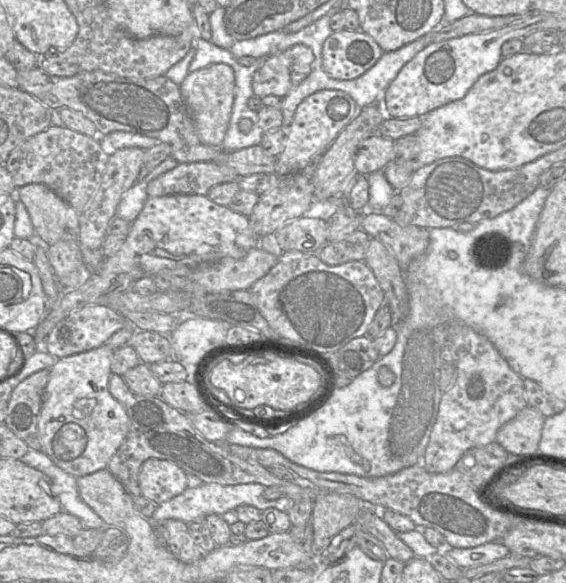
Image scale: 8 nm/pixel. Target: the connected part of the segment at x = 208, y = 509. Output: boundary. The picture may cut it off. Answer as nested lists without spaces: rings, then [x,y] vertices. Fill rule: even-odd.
[[[203,483],[195,488],[187,487],[181,494],[157,505],[151,521],[153,524],[157,524],[169,519],[174,519],[188,524],[194,521],[202,521],[206,516],[211,514],[222,515],[225,512],[234,510],[241,505],[254,506],[261,511],[268,508],[275,508],[285,513],[287,513],[294,506],[295,501],[287,496],[283,496],[276,500],[266,500],[262,495],[265,488],[266,487],[264,485],[259,483],[236,485]]]

